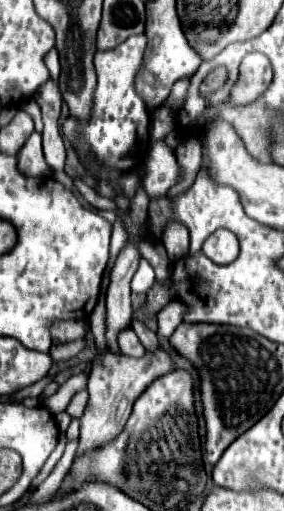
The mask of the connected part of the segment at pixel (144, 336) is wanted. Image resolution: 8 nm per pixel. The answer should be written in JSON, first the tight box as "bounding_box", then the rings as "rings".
{"bounding_box":[132,321,160,351],"rings":[[[132,321],[132,329],[136,331],[136,335],[138,335],[140,343],[146,347],[146,351],[154,351],[154,349],[158,349],[158,347],[160,347],[160,341],[158,341],[156,333],[154,333],[154,331],[150,331],[144,323],[140,323],[140,321]]]}

